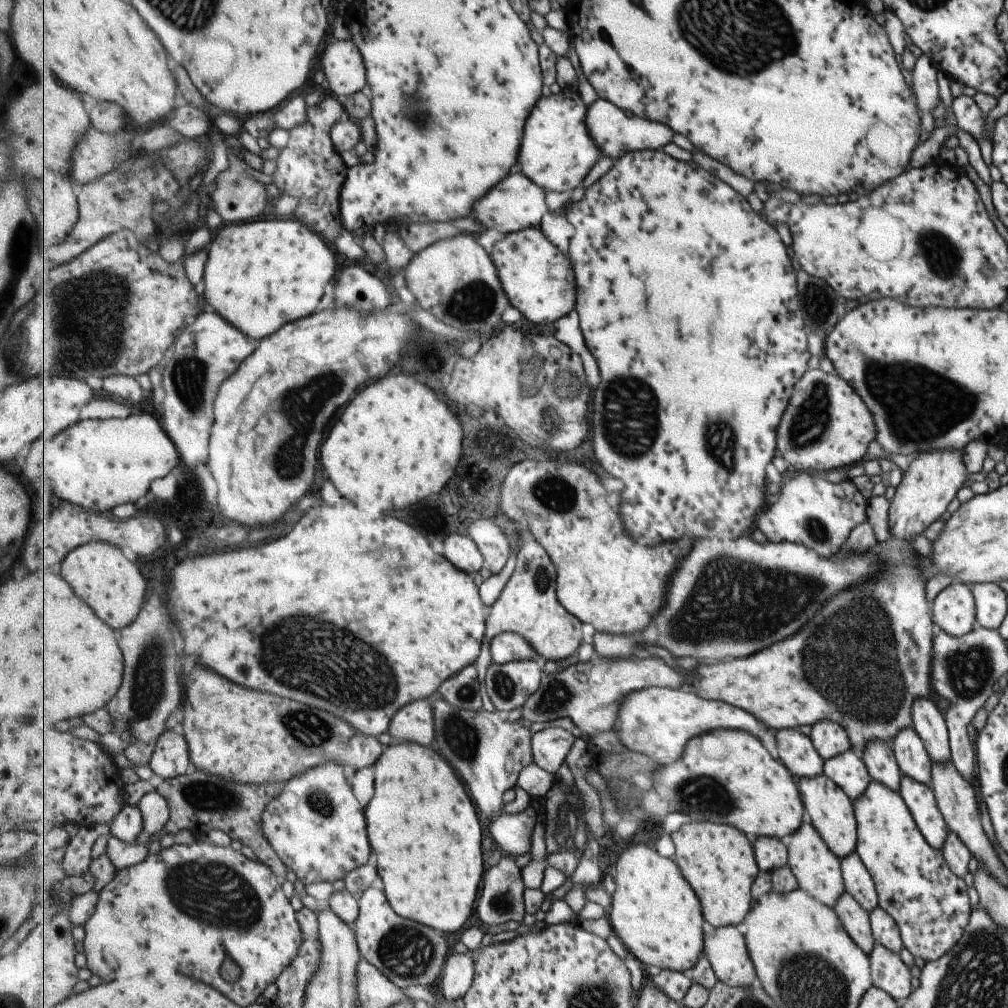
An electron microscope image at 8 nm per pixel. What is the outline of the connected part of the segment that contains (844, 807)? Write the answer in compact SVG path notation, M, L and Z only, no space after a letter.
M823 773L814 777L801 777L797 782L799 782L808 822L816 827L820 837L838 859L849 856L853 853L853 848L856 848L858 836L855 834L854 808L851 808L849 798Z

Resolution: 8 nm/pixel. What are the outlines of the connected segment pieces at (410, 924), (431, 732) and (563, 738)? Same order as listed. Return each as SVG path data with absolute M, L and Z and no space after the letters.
M381 884L368 888L359 901L360 917L354 927L363 960L376 966L377 970L401 988L424 986L431 989L431 984L444 972L443 964L449 954L445 934L399 916Z
M421 699L405 705L393 717L389 734L392 740L415 741L423 746L434 746L436 740L436 718L431 700Z
M548 727L534 733L531 735L533 763L552 775L557 774L576 740L573 732L559 727Z

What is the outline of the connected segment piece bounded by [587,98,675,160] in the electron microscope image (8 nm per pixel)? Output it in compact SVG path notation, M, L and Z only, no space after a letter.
M601 98L595 100L588 108L587 126L592 138L597 140L603 151L603 156L614 160L639 149L665 148L669 142L673 142L675 136L674 130L665 123L629 114L613 102Z

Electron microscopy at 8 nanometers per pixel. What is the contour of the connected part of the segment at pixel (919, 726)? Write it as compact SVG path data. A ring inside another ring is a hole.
M929 697L916 698L910 706L910 726L921 739L930 760L939 764L950 761L948 732L942 713Z

